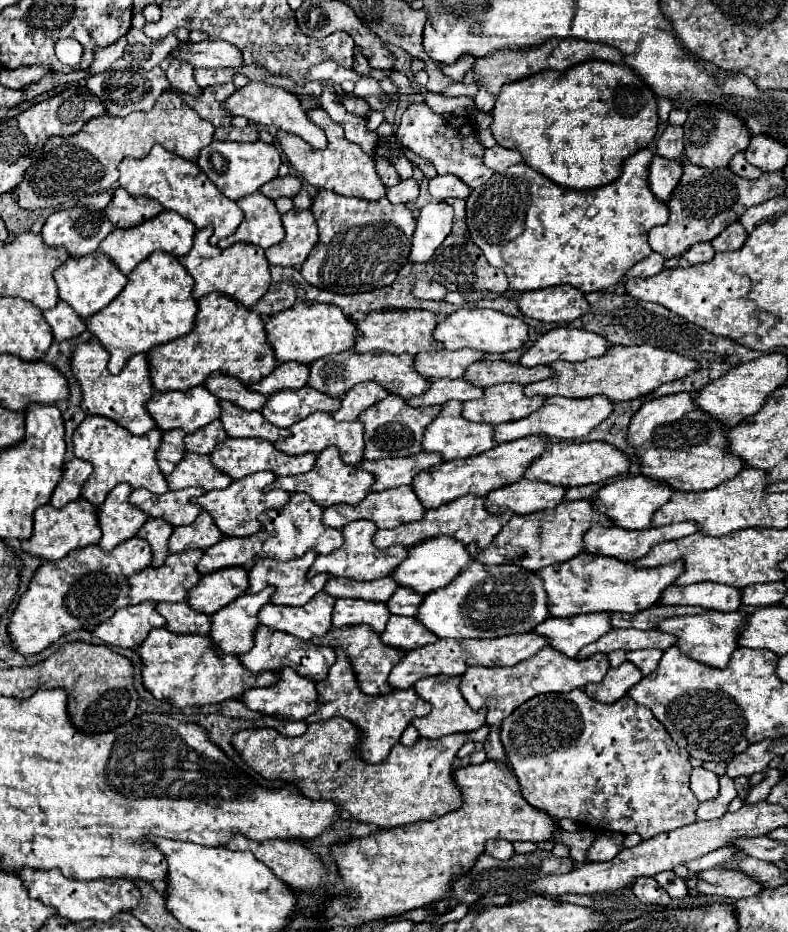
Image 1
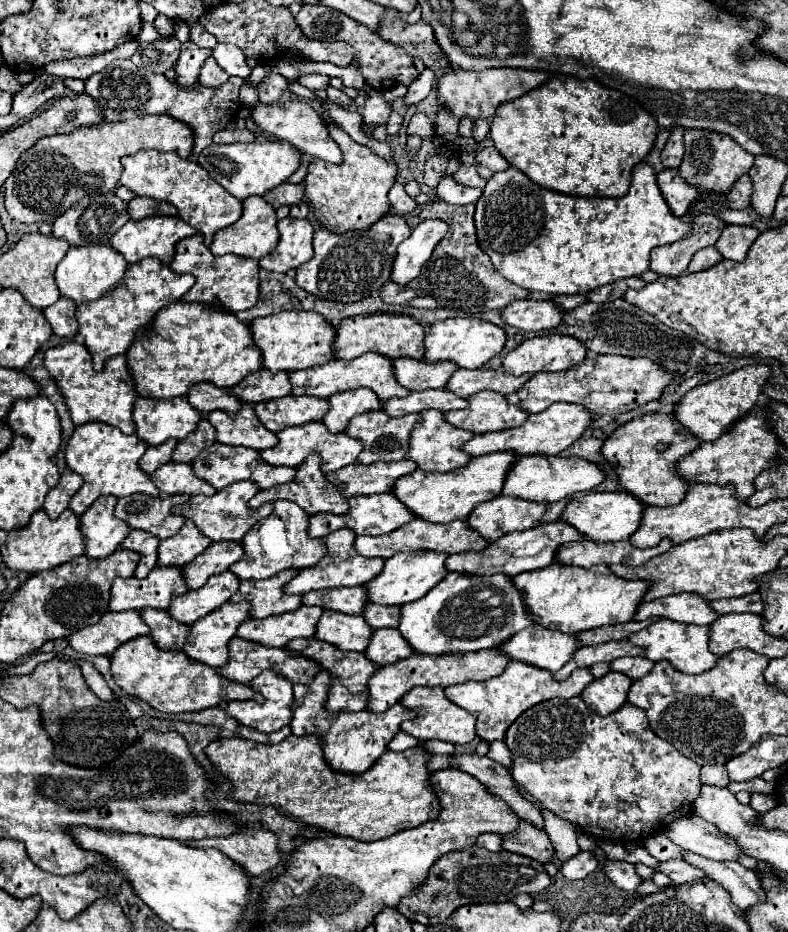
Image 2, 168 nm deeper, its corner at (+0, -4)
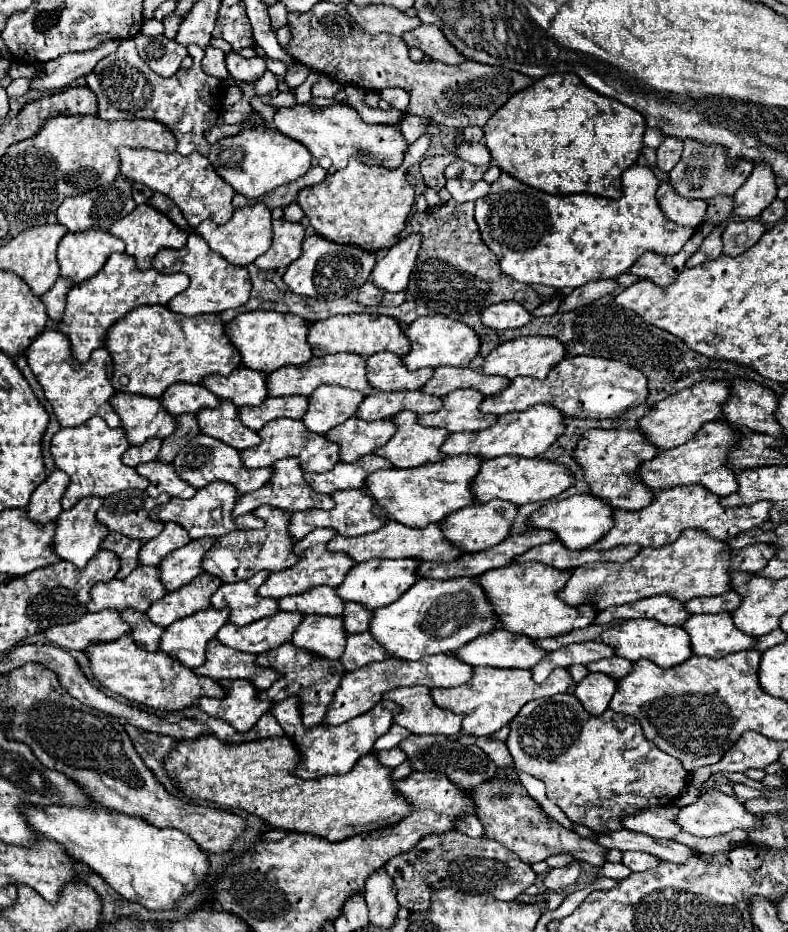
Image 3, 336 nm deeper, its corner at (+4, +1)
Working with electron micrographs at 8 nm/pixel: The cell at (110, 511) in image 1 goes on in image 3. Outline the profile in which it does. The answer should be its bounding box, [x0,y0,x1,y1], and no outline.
[53,497,105,567]

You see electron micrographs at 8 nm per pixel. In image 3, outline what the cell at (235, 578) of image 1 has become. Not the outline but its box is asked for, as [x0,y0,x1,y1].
[147,573,221,627]

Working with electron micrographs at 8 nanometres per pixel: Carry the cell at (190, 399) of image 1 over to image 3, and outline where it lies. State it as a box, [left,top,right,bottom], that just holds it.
[109,393,175,445]

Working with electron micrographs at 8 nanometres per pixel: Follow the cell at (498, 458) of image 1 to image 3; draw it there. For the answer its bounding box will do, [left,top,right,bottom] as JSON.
[363,455,481,529]

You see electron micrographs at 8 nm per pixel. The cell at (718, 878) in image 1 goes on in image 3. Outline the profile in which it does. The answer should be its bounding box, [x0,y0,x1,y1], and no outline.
[621,851,657,871]

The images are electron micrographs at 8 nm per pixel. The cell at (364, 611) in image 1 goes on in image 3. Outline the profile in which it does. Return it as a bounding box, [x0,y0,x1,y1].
[291,615,347,659]

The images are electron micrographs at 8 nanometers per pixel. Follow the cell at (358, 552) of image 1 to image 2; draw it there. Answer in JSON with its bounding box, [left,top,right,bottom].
[285,528,385,594]

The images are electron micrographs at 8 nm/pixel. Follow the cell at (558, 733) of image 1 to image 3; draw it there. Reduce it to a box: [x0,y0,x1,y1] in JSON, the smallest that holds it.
[507,693,689,831]

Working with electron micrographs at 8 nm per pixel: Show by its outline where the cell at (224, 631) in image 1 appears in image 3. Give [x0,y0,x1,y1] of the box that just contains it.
[159,607,229,669]

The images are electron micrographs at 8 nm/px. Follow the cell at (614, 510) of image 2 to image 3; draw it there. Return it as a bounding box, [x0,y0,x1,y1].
[529,495,613,551]

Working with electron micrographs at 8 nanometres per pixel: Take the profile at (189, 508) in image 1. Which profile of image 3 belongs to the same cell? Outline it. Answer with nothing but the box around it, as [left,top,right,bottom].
[97,489,167,541]

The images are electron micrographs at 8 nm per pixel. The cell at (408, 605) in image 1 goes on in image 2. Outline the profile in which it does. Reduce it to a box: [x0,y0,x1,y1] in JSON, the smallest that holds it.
[365,604,399,630]

